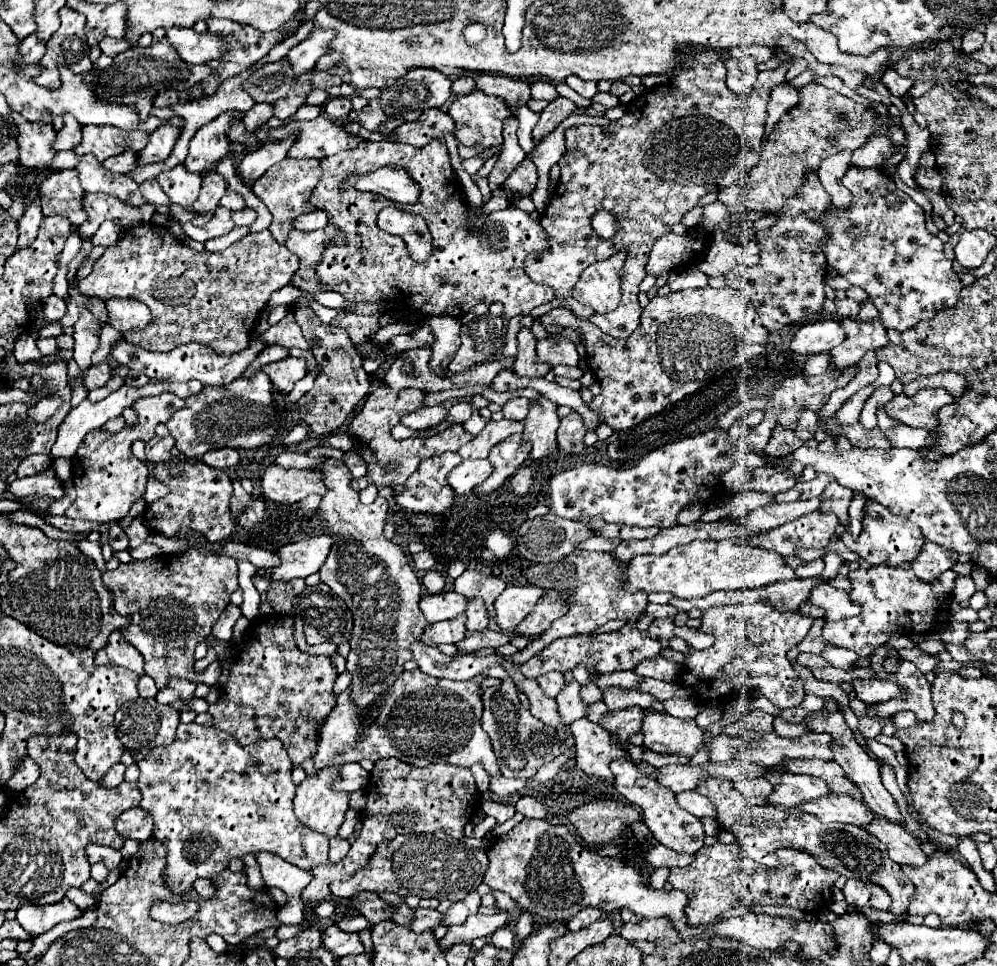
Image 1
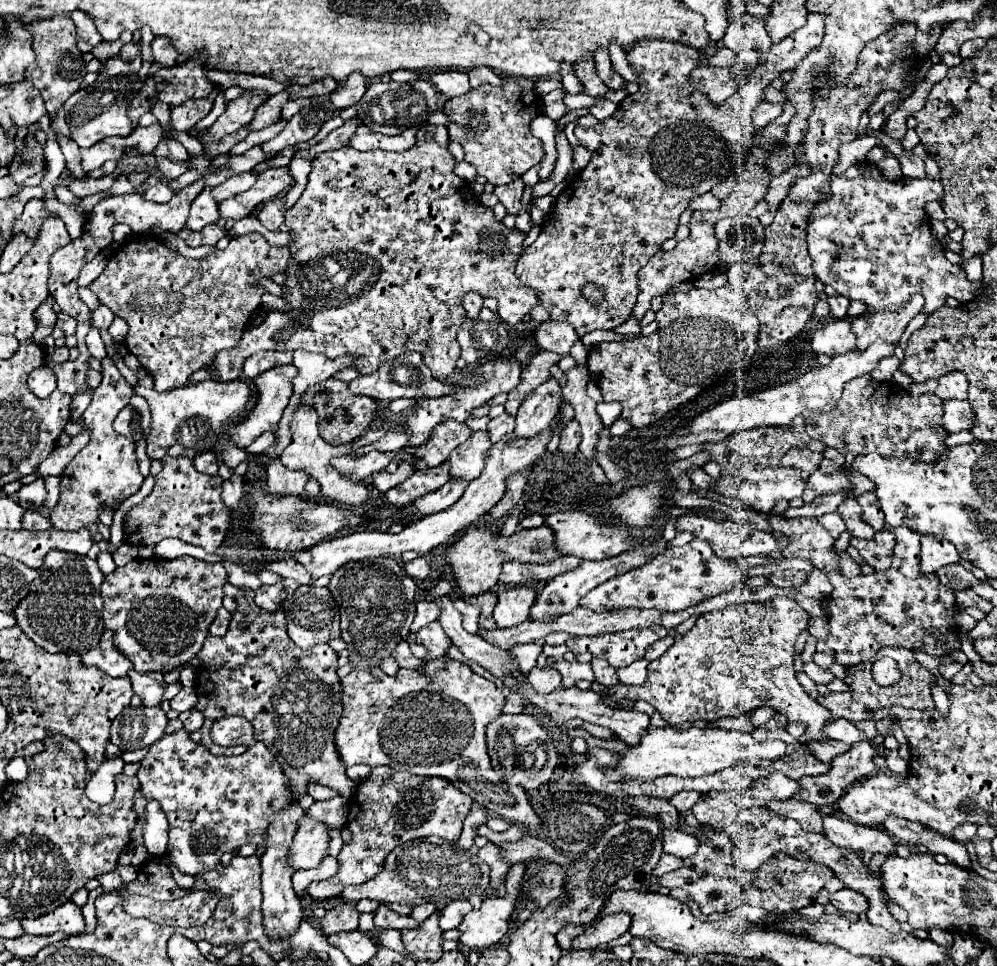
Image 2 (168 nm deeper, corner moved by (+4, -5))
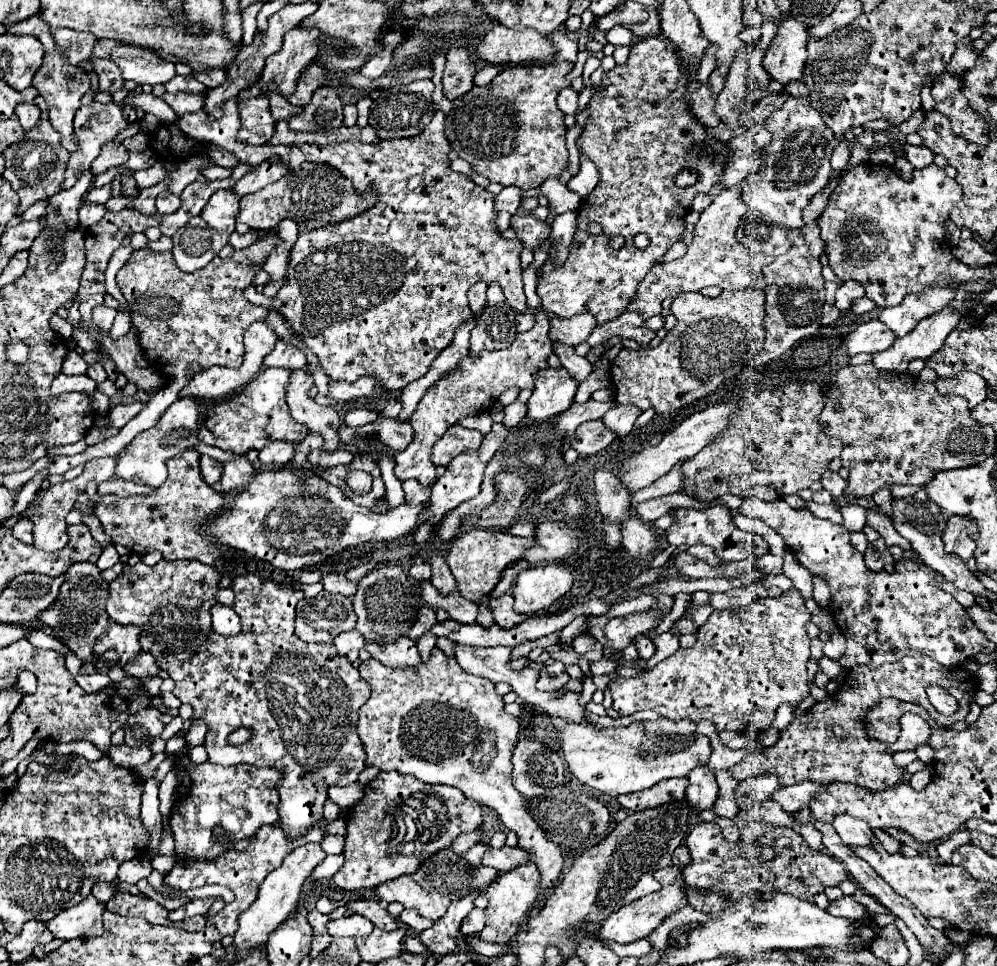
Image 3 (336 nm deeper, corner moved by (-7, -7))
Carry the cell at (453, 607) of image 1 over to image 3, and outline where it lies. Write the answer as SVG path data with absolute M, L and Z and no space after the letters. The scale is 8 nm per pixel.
M427 606L419 608L419 612L417 612L417 622L413 624L409 638L417 640L423 632L431 630L431 628L435 626L435 622L437 622L437 620L435 620L435 610L433 610L433 608L427 608Z

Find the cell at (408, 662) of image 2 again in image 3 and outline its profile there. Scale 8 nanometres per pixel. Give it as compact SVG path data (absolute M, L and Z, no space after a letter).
M399 638L393 644L379 646L375 642L365 642L365 650L385 666L415 666L419 664L419 652L411 638Z

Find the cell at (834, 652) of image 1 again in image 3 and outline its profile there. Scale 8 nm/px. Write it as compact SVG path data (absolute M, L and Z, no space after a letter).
M833 630L831 632L831 640L823 646L823 654L833 658L833 660L839 660L839 656L843 652L845 652L845 636L839 630Z

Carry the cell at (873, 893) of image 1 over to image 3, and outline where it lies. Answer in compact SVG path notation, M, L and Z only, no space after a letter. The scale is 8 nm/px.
M843 896L841 900L835 900L835 902L829 902L829 908L827 912L831 916L839 916L839 918L847 918L847 920L861 920L863 914L865 914L865 906L861 906L853 896Z

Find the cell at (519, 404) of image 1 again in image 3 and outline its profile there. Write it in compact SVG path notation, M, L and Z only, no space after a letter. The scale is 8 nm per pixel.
M493 424L491 432L485 434L485 438L483 438L483 442L481 442L479 460L487 464L487 462L493 458L493 454L505 444L507 436L509 436L509 430L507 430L503 424Z

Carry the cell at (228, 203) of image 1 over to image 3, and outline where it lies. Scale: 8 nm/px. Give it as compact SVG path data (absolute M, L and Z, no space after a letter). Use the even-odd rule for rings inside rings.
M305 162L297 170L289 170L283 178L277 182L265 186L259 192L247 194L241 198L241 212L237 216L237 222L245 222L251 230L259 232L271 232L275 230L285 218L295 220L297 224L303 224L309 220L309 230L313 228L325 228L329 224L337 224L343 220L349 220L377 204L377 192L373 188L367 188L363 194L353 188L353 182L341 176L339 170L327 166L327 164L313 164ZM293 174L293 178L291 178ZM299 192L297 198L291 200L291 194Z

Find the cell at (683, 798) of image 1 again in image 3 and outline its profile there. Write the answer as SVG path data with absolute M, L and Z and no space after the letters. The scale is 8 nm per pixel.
M699 766L697 770L691 772L691 776L687 776L687 780L689 780L689 786L687 786L685 798L689 806L695 808L697 812L709 808L719 794L715 774L707 766Z

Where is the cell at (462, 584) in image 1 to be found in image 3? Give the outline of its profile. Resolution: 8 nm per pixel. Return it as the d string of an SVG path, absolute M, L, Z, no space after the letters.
M505 592L501 598L495 598L495 600L489 600L489 610L493 612L493 620L497 626L501 628L511 628L515 624L519 624L521 620L525 620L523 614L515 612L513 610L513 592Z

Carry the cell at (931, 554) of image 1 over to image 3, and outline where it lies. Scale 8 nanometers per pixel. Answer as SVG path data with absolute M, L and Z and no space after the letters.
M953 516L947 522L945 534L943 534L943 542L945 542L945 550L951 554L961 556L965 562L973 556L975 552L975 538L977 538L977 524L973 518L967 516Z

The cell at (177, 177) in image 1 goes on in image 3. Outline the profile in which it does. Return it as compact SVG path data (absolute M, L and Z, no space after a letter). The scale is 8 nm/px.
M217 190L207 206L203 208L201 216L207 224L219 232L235 232L235 216L239 214L239 196L233 190Z

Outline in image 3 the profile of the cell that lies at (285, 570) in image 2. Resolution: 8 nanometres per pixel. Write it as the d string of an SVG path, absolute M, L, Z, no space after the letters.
M331 572L323 578L321 582L325 586L327 592L333 592L333 594L343 594L343 596L355 596L357 592L357 582L351 582L347 580L343 574L339 572Z

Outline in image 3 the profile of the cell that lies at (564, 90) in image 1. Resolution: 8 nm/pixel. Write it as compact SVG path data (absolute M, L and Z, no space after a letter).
M563 88L557 98L559 110L563 110L563 114L575 114L577 112L577 96L579 94L573 88Z

